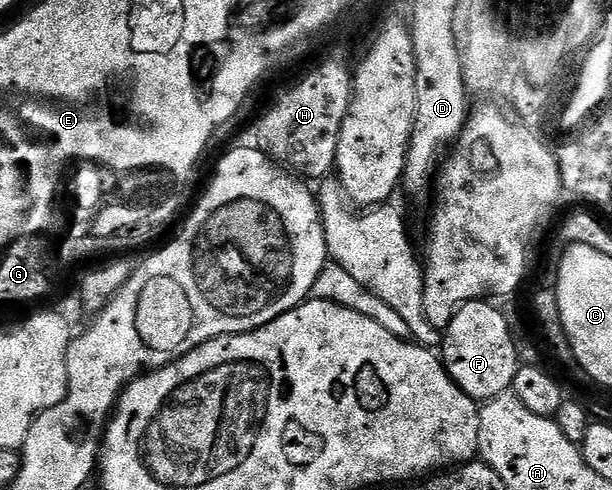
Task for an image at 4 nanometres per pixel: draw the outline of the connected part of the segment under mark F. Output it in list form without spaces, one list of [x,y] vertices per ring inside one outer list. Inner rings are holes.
[[[486,299],[471,300],[468,304],[462,304],[455,312],[455,316],[449,322],[449,326],[441,336],[441,359],[451,381],[464,392],[468,398],[476,402],[495,400],[504,395],[514,385],[515,376],[520,370],[521,361],[519,351],[515,349],[515,339],[511,337],[509,322],[498,310],[494,303]]]

